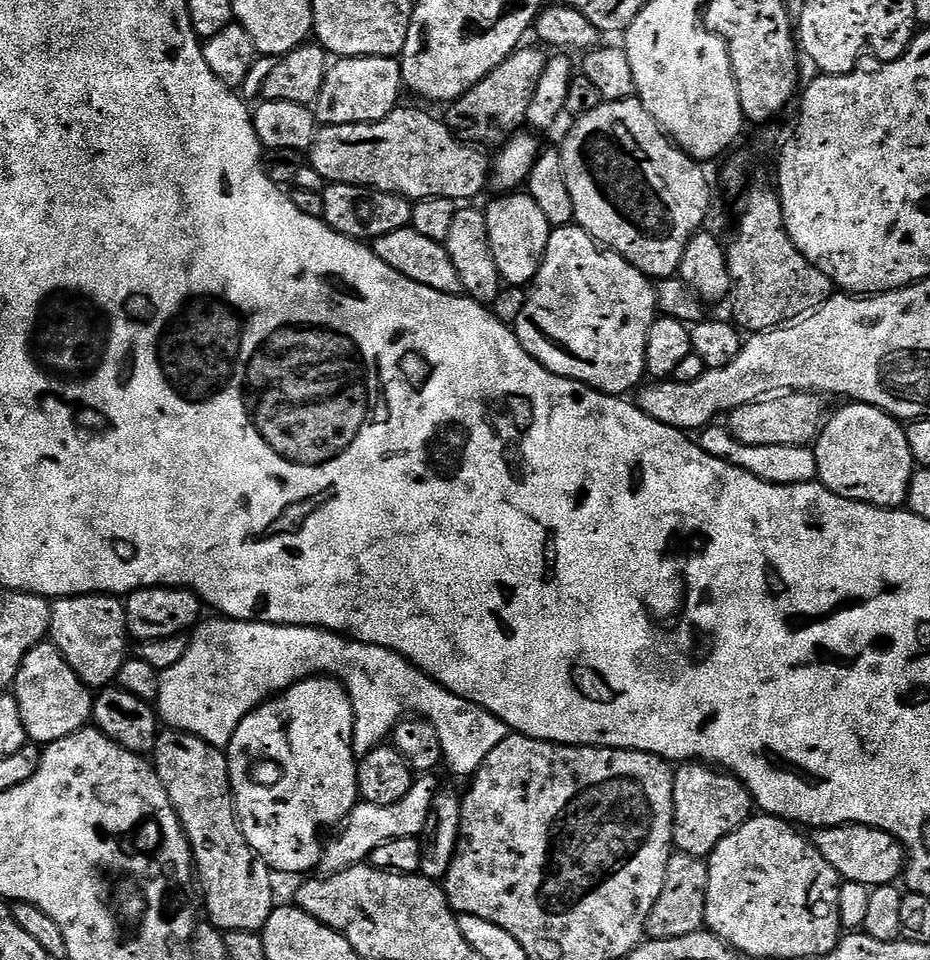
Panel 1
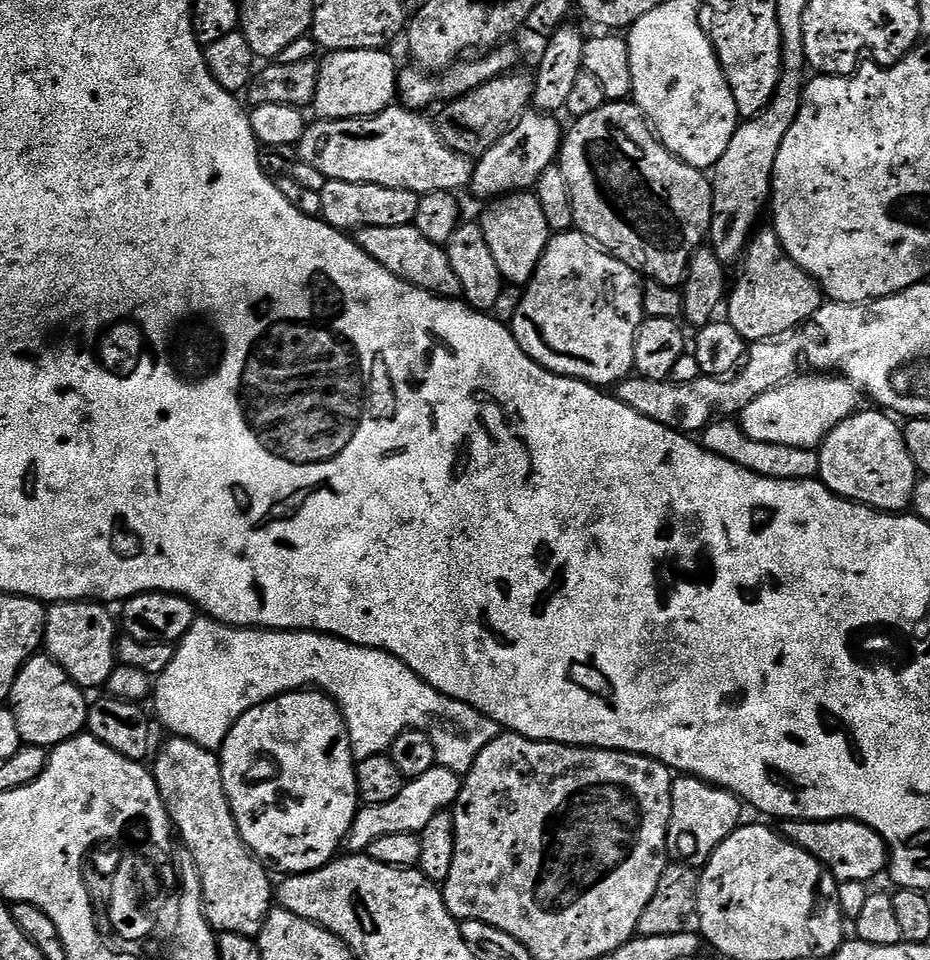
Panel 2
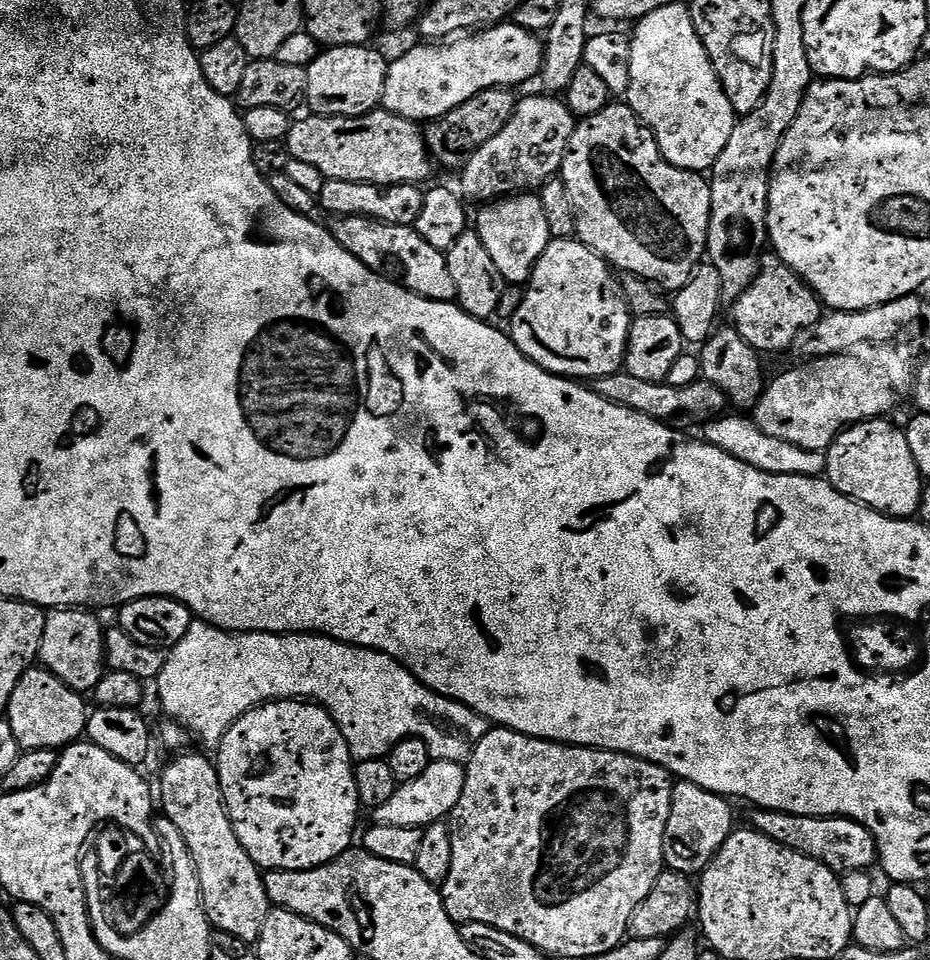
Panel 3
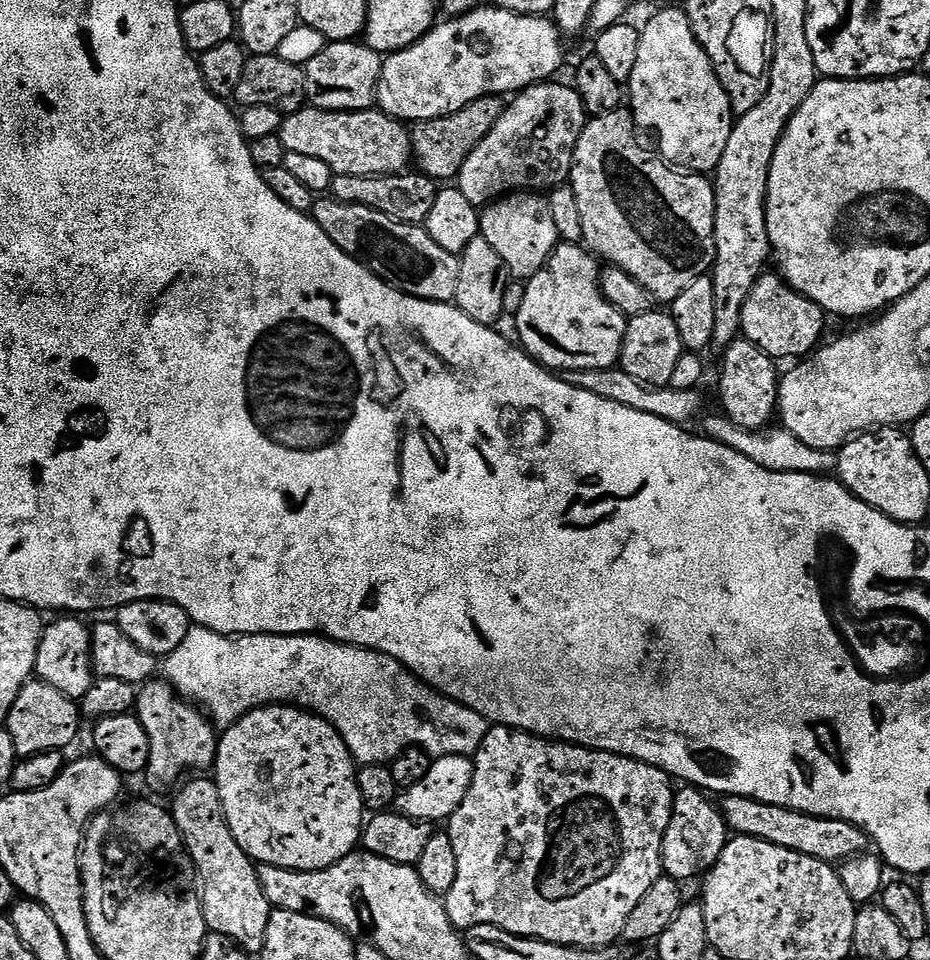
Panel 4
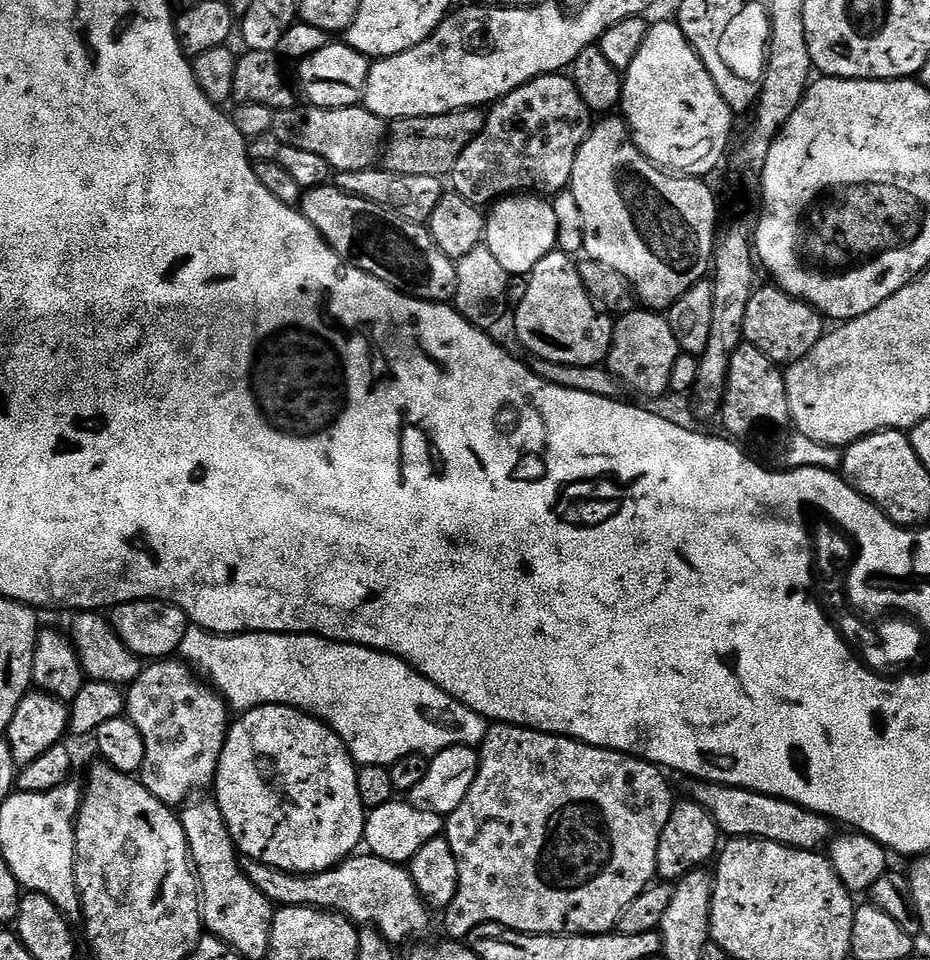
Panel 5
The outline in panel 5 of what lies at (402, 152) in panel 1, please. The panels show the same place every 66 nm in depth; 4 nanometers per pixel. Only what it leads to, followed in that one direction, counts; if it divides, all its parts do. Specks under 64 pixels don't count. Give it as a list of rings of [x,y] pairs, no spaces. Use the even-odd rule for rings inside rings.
[[[297,106],[275,113],[271,132],[277,136],[281,145],[318,154],[336,172],[353,172],[373,167],[381,159],[382,145],[386,139],[386,124],[362,106],[355,108]]]

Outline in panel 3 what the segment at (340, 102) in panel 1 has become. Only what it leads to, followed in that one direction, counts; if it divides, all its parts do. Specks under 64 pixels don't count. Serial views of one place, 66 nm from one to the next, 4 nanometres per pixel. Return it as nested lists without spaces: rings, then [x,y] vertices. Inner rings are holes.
[[[372,46],[324,48],[308,69],[307,107],[317,116],[365,116],[384,103],[389,61]]]

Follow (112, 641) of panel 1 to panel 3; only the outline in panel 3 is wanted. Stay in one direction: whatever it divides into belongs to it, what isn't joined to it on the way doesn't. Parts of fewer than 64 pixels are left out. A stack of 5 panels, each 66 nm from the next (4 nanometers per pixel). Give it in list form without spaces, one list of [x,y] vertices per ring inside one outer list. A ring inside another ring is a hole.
[[[53,608],[45,615],[44,618],[44,629],[42,630],[42,642],[40,643],[40,654],[38,657],[39,663],[52,671],[62,682],[66,682],[66,686],[70,686],[75,692],[81,694],[92,694],[95,693],[98,682],[102,682],[106,671],[106,657],[104,654],[104,638],[106,635],[105,625],[100,625],[100,620],[95,611],[85,610],[83,608]]]

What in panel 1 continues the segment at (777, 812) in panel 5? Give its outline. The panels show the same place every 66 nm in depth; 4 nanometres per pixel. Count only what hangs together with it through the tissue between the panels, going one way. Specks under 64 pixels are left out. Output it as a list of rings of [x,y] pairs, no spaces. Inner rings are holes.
[[[840,824],[837,828],[817,828],[810,836],[812,845],[834,866],[841,881],[850,884],[864,884],[870,890],[881,888],[883,884],[896,884],[906,872],[904,845],[890,833],[868,824]]]

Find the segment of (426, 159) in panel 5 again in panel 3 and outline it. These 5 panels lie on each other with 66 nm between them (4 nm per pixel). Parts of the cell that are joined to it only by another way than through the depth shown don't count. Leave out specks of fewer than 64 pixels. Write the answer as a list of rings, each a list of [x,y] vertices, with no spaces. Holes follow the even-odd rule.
[[[491,88],[482,94],[474,94],[470,102],[462,102],[462,106],[450,110],[450,114],[442,114],[442,118],[431,121],[424,128],[424,140],[428,143],[433,161],[448,168],[463,169],[469,158],[486,146],[486,142],[490,142],[490,138],[494,138],[506,122],[510,122],[517,99],[517,93],[511,88]]]

